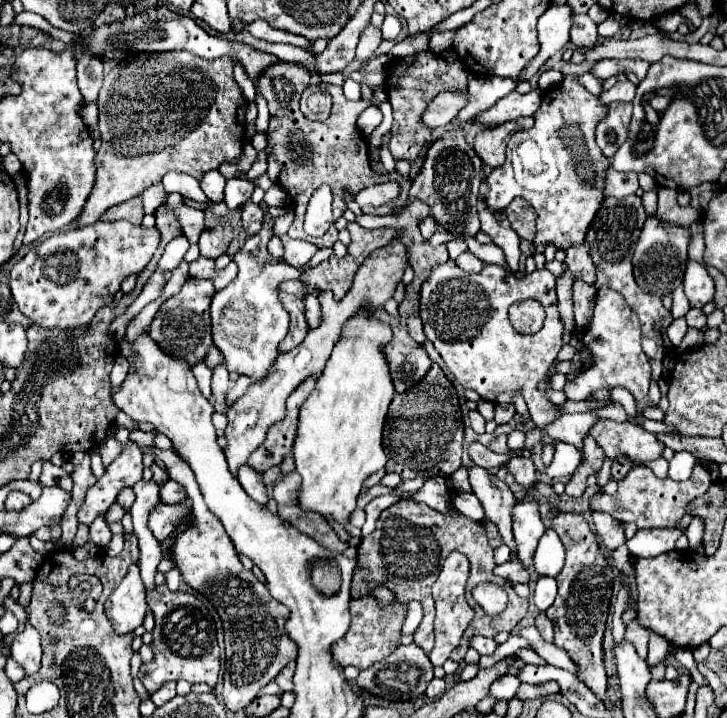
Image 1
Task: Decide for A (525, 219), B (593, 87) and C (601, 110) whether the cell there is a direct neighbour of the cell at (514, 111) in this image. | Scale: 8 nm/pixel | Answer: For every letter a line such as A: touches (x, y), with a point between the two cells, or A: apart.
A: apart
B: apart
C: touches (539, 106)

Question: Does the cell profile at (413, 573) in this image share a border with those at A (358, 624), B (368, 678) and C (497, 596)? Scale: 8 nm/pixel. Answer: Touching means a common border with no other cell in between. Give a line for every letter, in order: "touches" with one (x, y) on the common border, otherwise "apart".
A: touches (360, 596)
B: touches (420, 647)
C: touches (502, 588)

